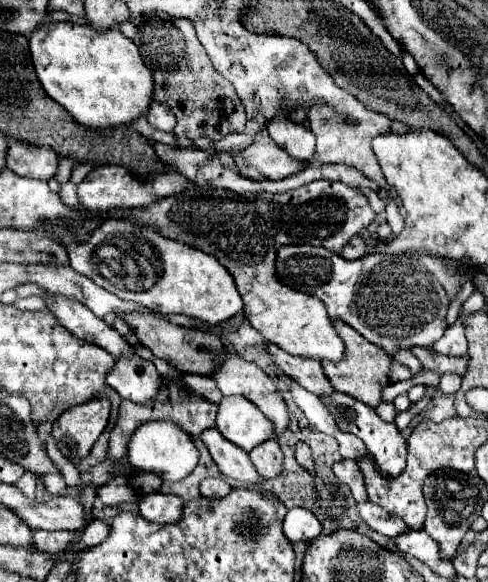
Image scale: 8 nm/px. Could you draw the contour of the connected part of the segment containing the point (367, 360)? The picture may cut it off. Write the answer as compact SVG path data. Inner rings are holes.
M334 319L332 321L336 333L340 335L340 339L344 341L346 349L344 349L344 359L342 361L322 361L322 369L324 375L328 377L328 381L332 383L332 387L340 393L352 395L354 399L366 403L368 407L376 407L380 405L380 393L382 389L390 383L386 373L390 371L390 363L392 359L386 355L386 351L382 351L382 347L378 345L370 345L366 339L362 339L362 335L358 335L350 325Z

